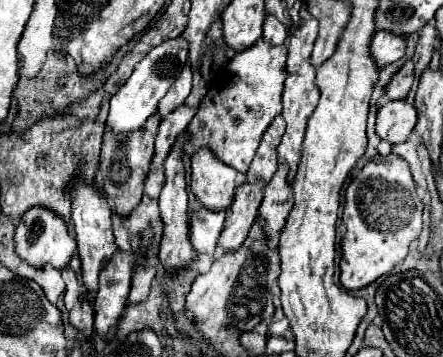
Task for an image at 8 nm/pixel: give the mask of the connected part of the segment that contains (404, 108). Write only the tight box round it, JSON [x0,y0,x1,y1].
[377,100,417,144]

